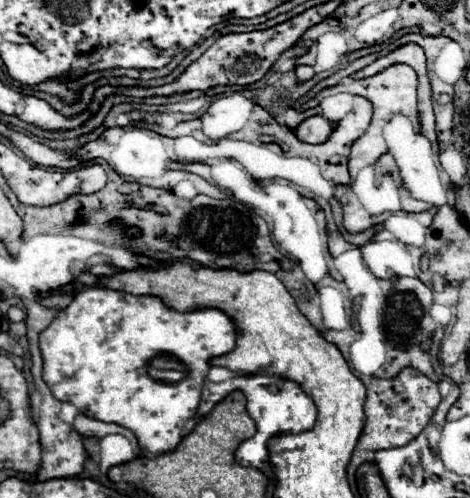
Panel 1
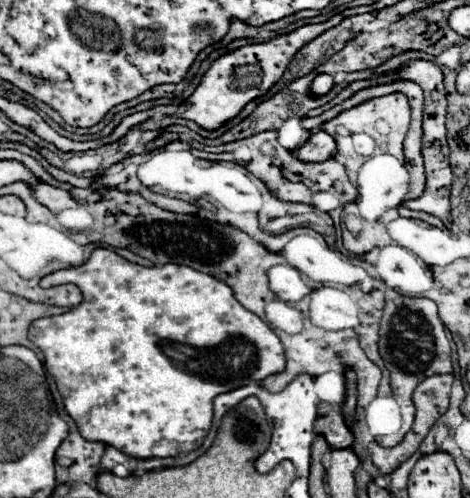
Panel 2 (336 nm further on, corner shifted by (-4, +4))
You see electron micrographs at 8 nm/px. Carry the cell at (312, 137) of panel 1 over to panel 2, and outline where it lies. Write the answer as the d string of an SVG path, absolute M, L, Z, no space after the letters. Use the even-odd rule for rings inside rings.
M323 130L313 132L311 138L297 150L297 158L303 162L323 162L329 160L333 154L335 154L335 140Z

